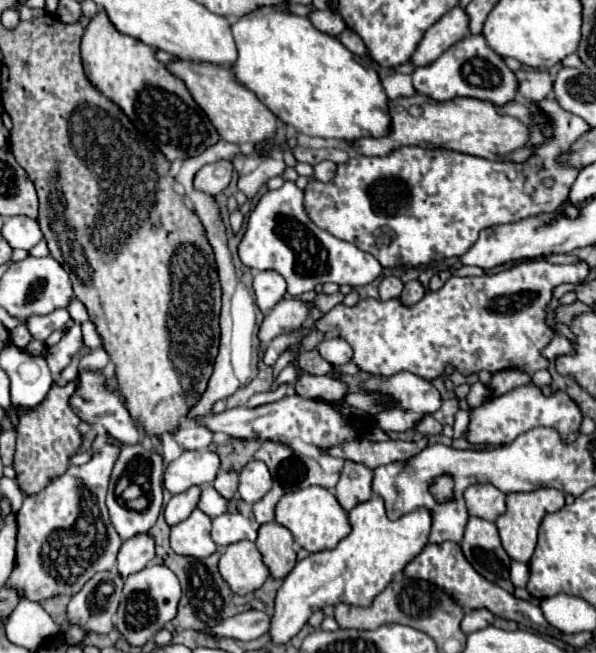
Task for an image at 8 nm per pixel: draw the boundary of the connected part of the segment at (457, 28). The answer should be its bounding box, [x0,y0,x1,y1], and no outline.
[412,5,470,67]

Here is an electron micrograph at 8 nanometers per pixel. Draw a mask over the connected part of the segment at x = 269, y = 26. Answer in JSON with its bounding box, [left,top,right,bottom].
[232,7,392,141]

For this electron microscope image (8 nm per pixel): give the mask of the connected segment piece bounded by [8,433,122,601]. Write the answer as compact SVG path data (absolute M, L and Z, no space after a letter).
M100 433L92 443L92 457L88 463L70 465L66 473L62 473L60 477L54 477L40 493L28 495L24 499L22 509L18 511L18 517L16 517L18 521L16 563L18 565L14 567L8 579L8 583L14 585L20 591L20 595L26 593L30 601L42 601L62 593L74 595L96 571L108 571L114 567L122 539L110 523L104 497L108 491L108 479L118 455L120 455L120 449L108 441L108 433Z

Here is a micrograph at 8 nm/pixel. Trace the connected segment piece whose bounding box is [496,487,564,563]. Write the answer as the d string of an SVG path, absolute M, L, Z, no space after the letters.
M550 487L536 489L530 493L508 493L506 507L508 507L506 513L496 519L502 547L506 549L506 553L514 561L528 563L534 553L534 547L536 547L536 535L538 535L538 527L540 527L542 517L546 515L546 511L560 511L564 507L564 493L560 493L558 489L550 489Z

